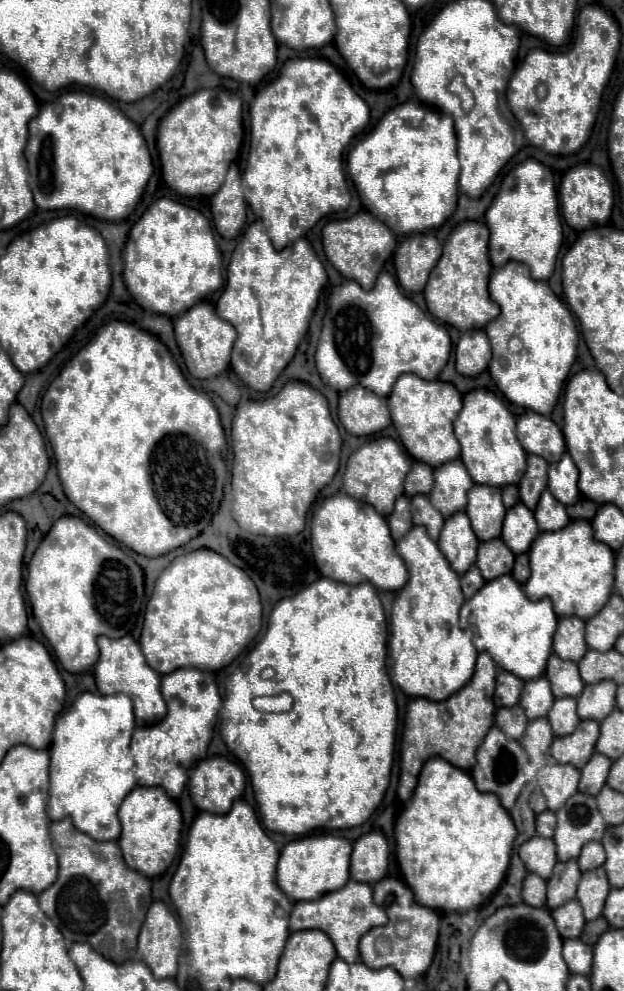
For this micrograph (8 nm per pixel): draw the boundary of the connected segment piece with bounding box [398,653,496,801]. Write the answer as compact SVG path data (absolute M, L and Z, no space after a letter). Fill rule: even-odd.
M480 653L476 661L476 669L472 679L446 701L428 701L425 698L414 698L410 701L404 721L402 733L402 767L400 767L400 783L398 797L400 801L408 801L414 787L416 777L428 757L444 757L454 767L472 769L476 763L476 749L484 741L488 729L494 725L494 679L496 665L488 653ZM442 705L442 711L438 709Z

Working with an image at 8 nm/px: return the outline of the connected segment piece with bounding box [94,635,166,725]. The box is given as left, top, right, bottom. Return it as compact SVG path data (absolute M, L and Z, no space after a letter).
M126 635L120 639L98 637L98 647L100 647L100 659L94 665L94 679L98 691L102 695L126 693L134 703L137 725L154 725L162 721L162 717L166 715L166 703L160 693L160 675L148 667L140 651L140 645L130 635Z

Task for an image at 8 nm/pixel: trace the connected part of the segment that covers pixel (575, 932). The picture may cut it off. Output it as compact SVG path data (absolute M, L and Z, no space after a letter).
M568 901L566 905L560 905L558 909L552 909L550 915L554 917L556 921L556 927L558 927L558 933L564 937L564 939L570 939L570 937L580 937L582 929L584 929L584 915L582 915L582 907L578 905L578 901Z

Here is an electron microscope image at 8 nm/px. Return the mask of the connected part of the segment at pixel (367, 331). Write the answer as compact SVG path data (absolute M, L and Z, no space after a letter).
M386 271L378 275L378 281L370 291L364 291L356 281L342 281L338 287L332 287L328 291L326 305L328 311L322 319L322 333L314 359L316 359L316 371L322 377L322 381L338 393L354 385L366 385L366 389L378 393L380 397L388 397L394 381L402 373L414 373L422 379L432 381L438 379L438 373L448 363L452 349L448 329L436 319L428 317L412 299L408 299L400 291L396 279Z

